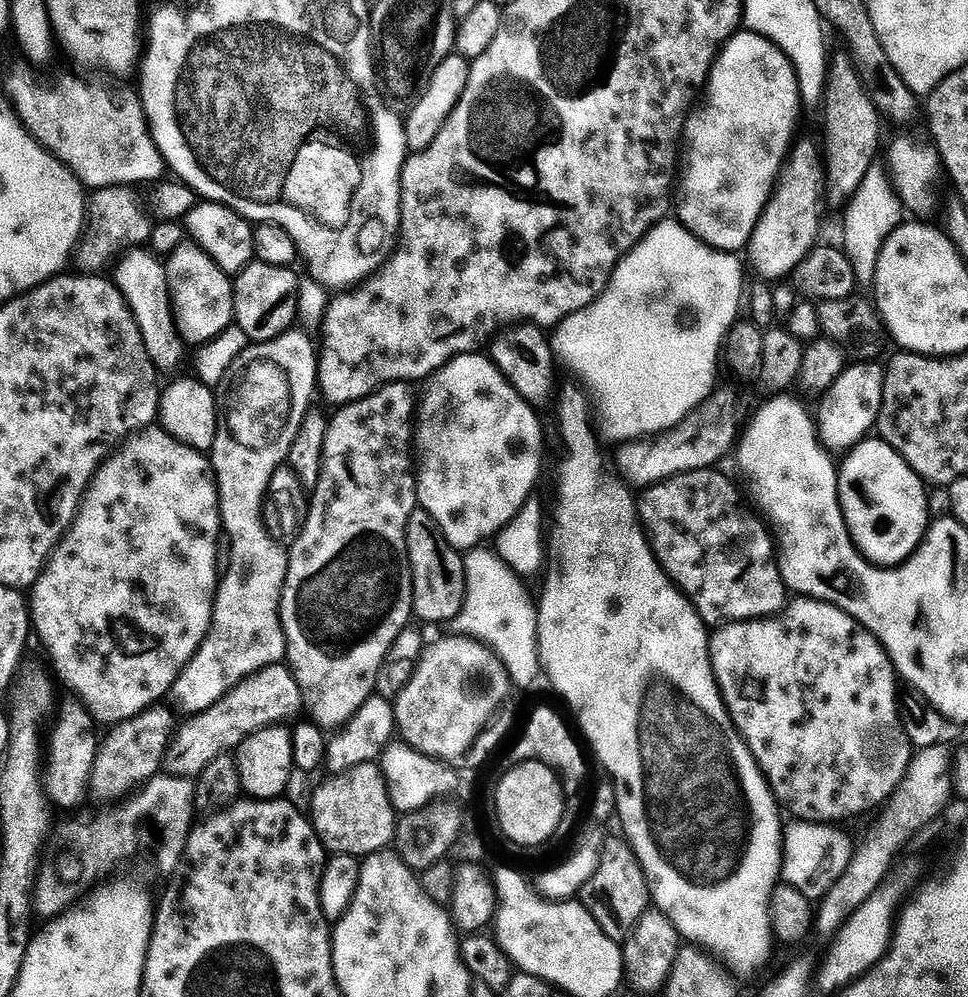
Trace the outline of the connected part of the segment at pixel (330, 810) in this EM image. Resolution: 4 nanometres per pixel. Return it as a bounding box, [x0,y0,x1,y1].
[310,763,398,858]

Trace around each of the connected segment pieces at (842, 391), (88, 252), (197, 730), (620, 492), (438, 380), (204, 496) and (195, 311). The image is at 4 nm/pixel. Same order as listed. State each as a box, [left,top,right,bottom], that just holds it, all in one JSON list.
[[814,362,886,453],[74,186,153,274],[163,662,304,778],[536,471,782,976],[414,354,544,550],[30,426,222,726],[166,242,234,346]]

